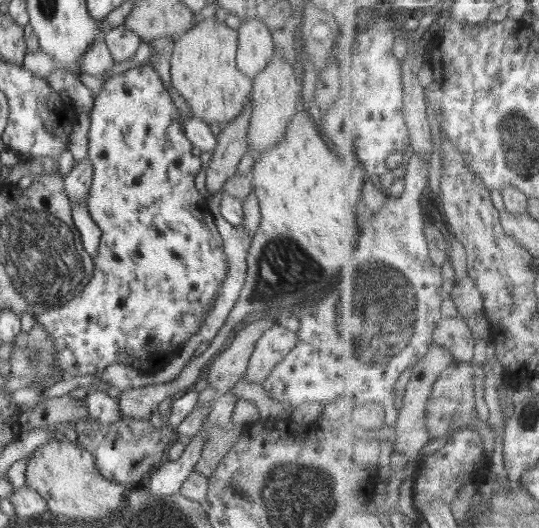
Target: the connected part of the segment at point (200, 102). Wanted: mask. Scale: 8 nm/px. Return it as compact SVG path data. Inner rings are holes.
M216 17L204 18L176 38L170 58L171 83L190 105L193 117L206 123L230 123L250 104L253 79L237 68L237 30Z

